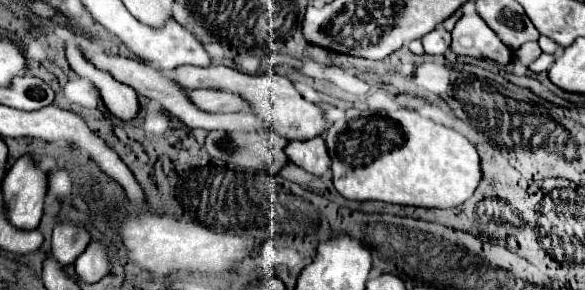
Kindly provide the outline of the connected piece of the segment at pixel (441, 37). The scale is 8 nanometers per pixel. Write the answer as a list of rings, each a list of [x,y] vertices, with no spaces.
[[[439,25],[437,29],[433,29],[431,33],[427,33],[423,39],[423,47],[425,47],[425,53],[431,53],[431,55],[441,55],[449,49],[451,45],[451,31],[447,31],[443,25]]]

